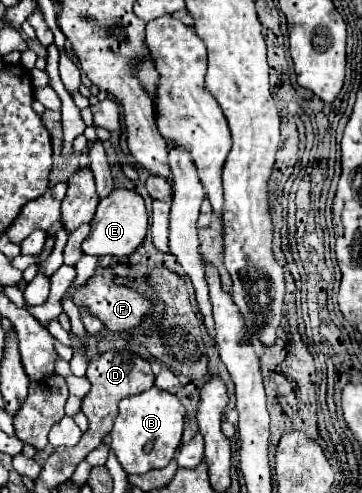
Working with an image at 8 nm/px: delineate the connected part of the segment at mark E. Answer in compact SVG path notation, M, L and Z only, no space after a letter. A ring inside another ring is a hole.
M126 188L114 190L110 196L100 200L90 226L92 226L92 232L82 242L84 254L92 254L92 256L106 256L106 254L128 256L128 254L132 254L142 244L146 230L148 230L148 212L144 206L144 198L134 190L126 190Z

